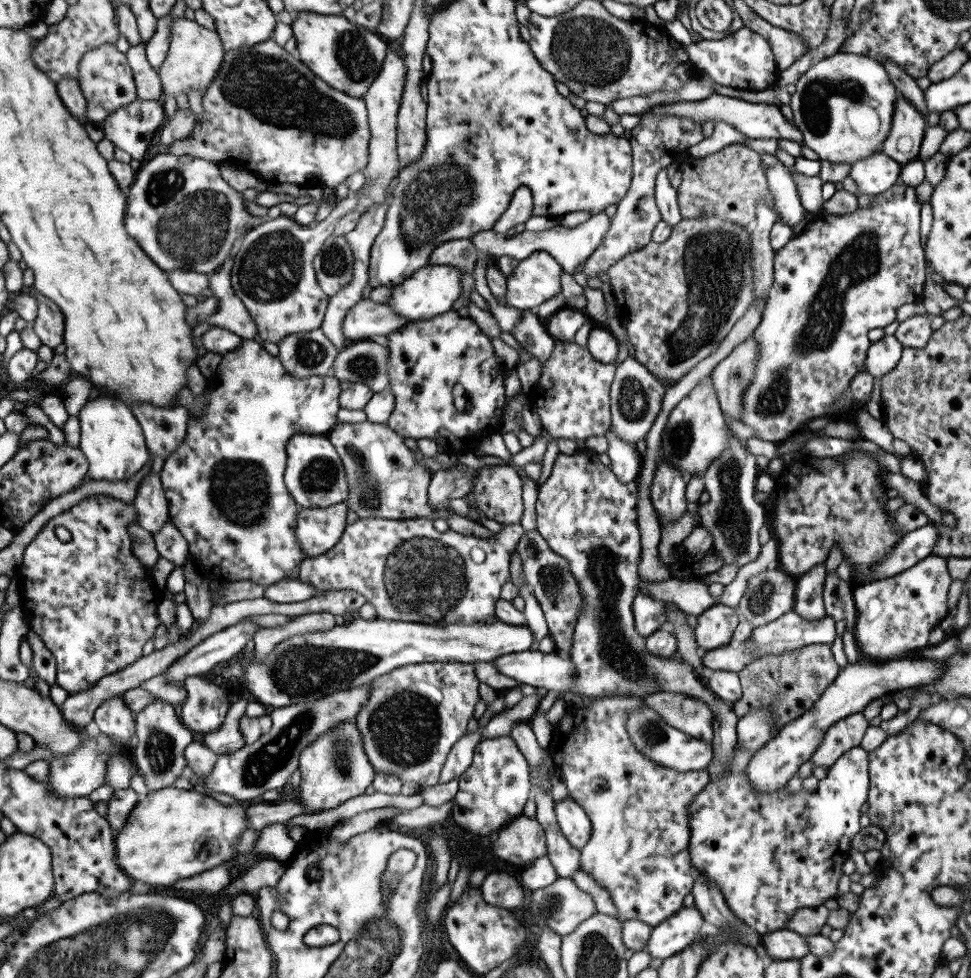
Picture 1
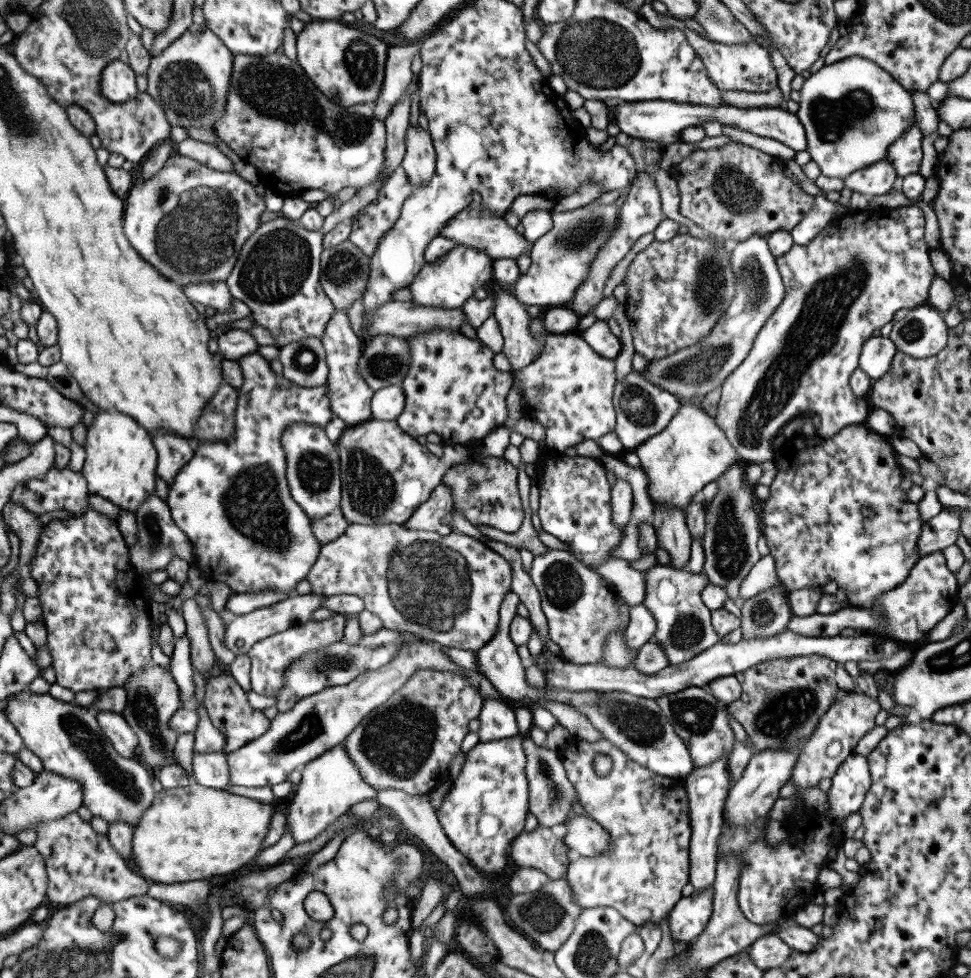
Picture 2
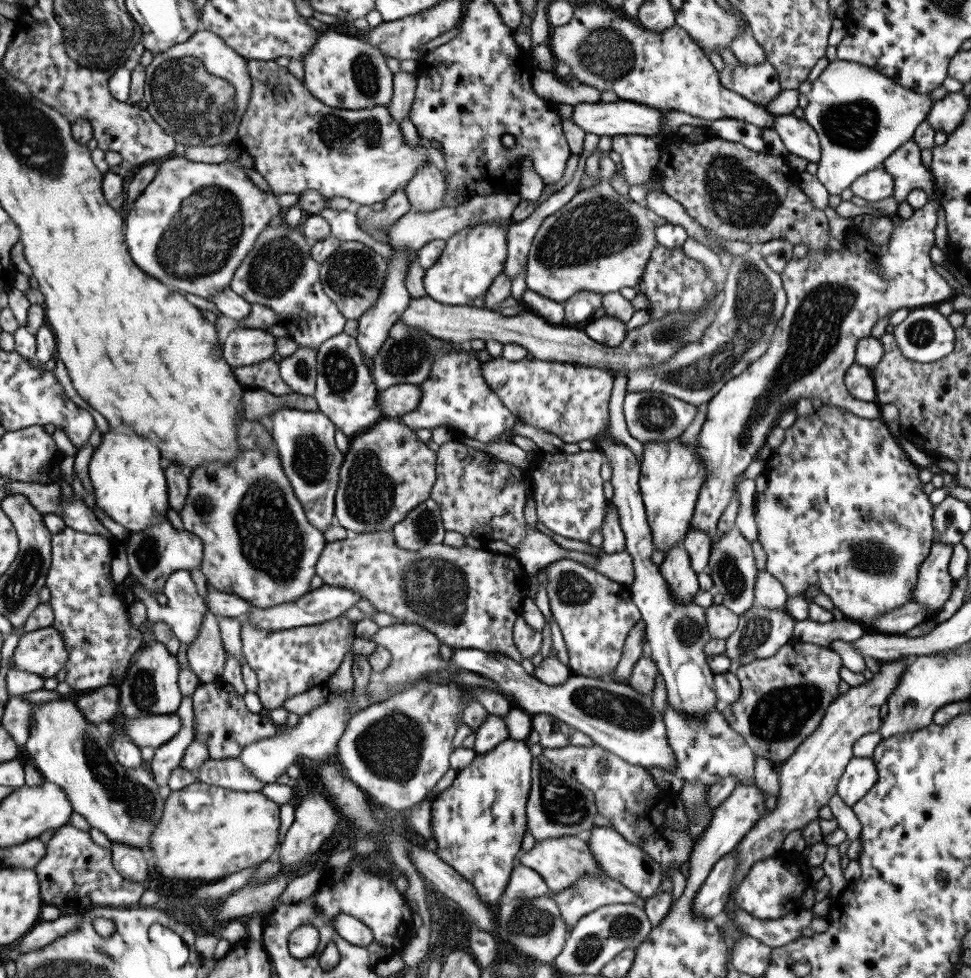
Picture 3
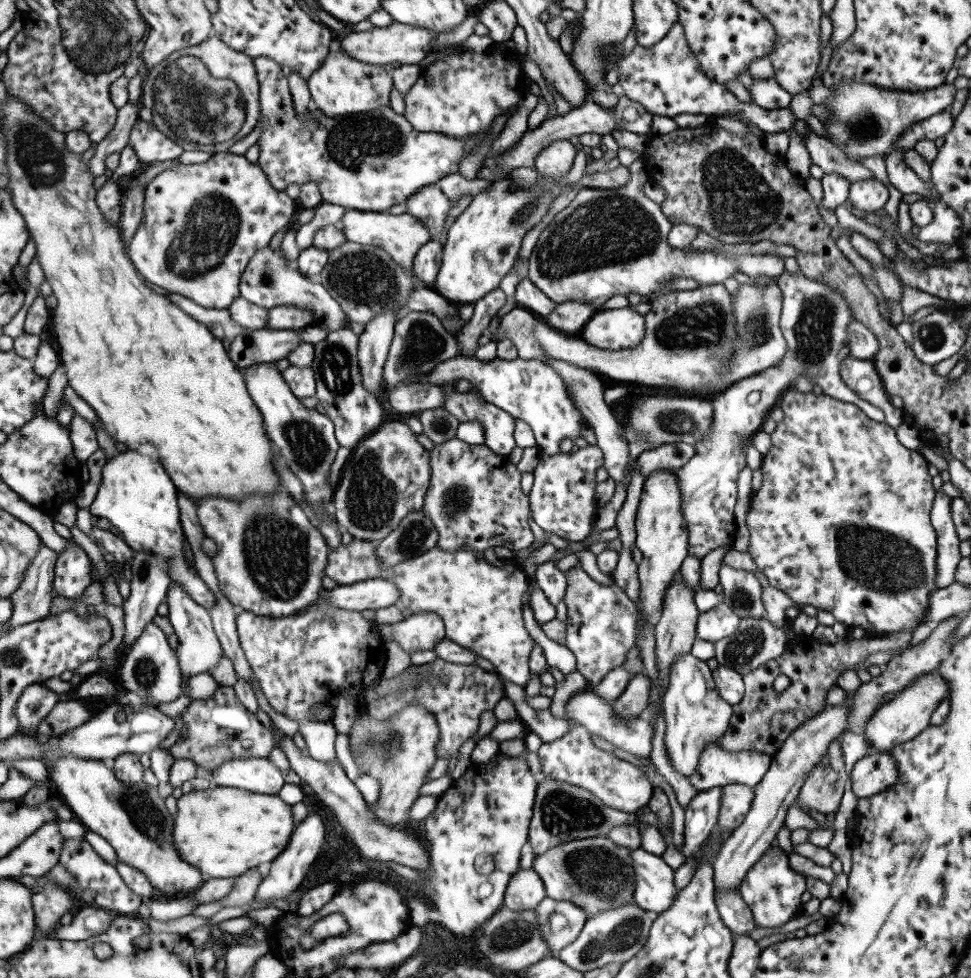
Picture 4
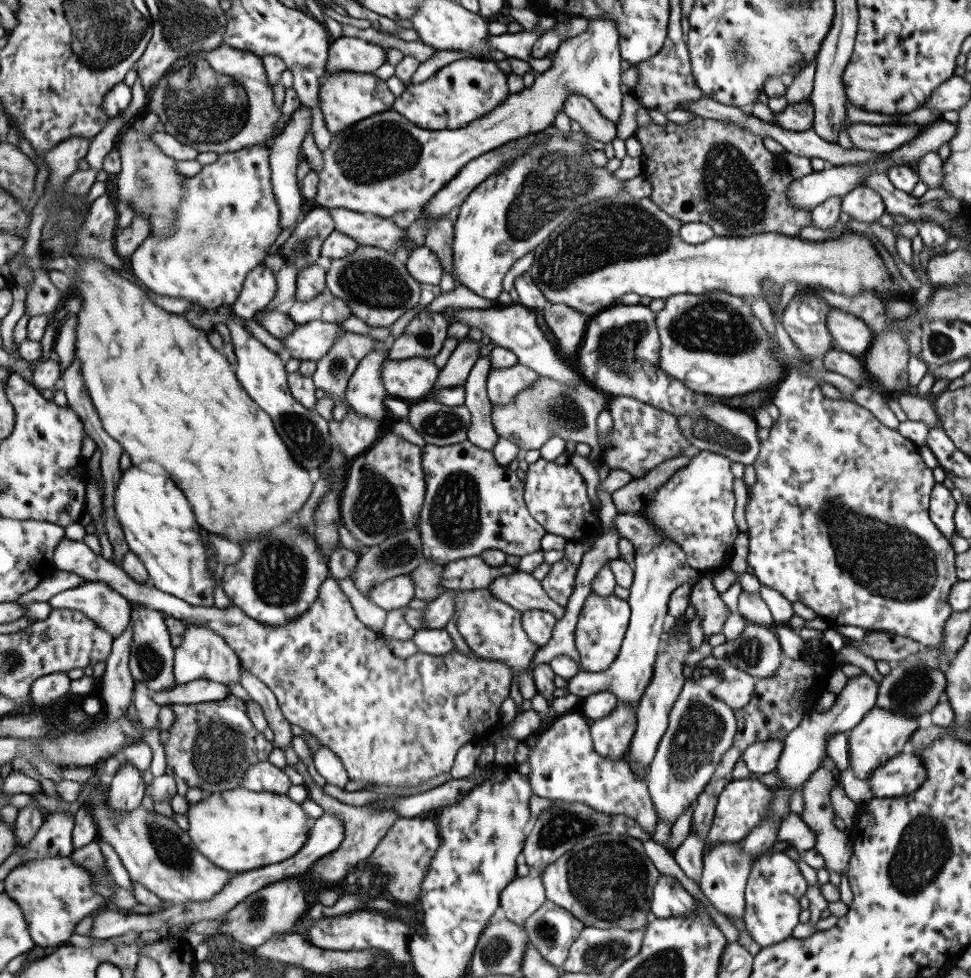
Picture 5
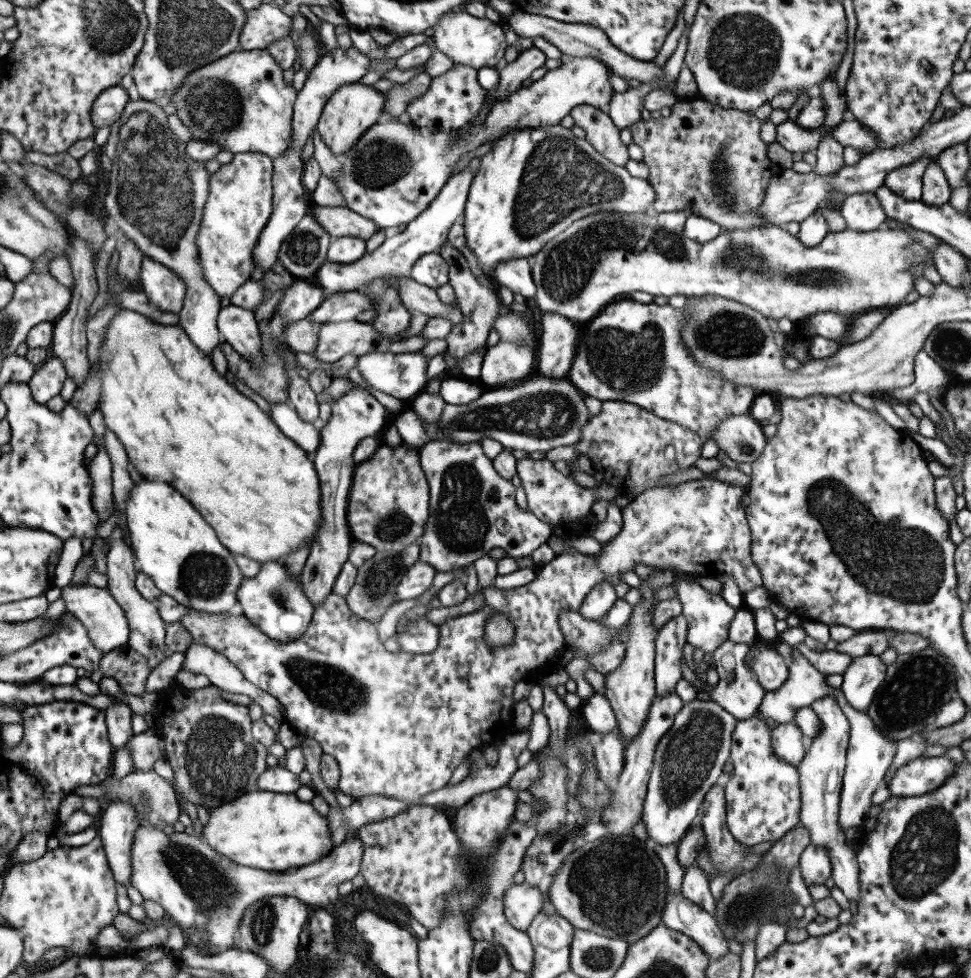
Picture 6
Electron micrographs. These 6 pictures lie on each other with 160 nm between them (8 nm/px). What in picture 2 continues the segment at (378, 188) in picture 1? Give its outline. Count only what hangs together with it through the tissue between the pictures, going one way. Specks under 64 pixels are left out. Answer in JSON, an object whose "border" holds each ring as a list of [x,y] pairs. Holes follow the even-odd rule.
{"border":[[[415,41],[406,46],[389,45],[386,50],[382,87],[378,97],[371,104],[372,113],[382,122],[390,106],[404,95],[406,86],[411,78],[414,78],[409,70],[409,64],[413,56],[419,53],[420,43]]]}

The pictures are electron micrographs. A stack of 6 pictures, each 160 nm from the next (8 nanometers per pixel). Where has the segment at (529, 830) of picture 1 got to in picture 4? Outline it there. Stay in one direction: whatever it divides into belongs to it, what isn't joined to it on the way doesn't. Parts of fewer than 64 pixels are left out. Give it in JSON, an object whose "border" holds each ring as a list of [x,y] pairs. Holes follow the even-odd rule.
{"border":[[[607,837],[583,838],[555,846],[534,857],[531,869],[539,876],[547,897],[572,902],[580,906],[587,917],[633,903],[635,878],[629,849],[613,844]]]}

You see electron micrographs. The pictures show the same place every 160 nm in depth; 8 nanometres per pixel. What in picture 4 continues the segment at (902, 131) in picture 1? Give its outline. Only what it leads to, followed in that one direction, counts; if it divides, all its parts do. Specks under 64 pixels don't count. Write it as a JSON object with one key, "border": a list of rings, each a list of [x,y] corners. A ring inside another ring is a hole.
{"border":[[[894,148],[886,155],[884,160],[887,182],[901,192],[901,194],[922,194],[938,198],[937,191],[928,180],[921,180],[906,164],[902,161],[903,148]]]}

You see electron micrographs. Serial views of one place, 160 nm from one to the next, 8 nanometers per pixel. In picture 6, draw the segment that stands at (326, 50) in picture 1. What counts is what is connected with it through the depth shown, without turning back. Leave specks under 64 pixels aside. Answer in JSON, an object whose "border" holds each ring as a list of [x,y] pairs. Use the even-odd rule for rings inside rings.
{"border":[[[358,81],[344,84],[326,99],[314,132],[326,144],[331,154],[337,157],[354,146],[369,127],[384,118],[384,100],[384,94],[375,91],[371,85],[363,85]]]}

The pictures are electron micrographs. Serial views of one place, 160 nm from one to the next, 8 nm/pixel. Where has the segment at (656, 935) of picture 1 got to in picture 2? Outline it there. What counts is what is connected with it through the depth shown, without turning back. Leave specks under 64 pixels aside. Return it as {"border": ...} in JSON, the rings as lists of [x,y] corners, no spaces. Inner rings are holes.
{"border":[[[713,888],[682,896],[668,912],[670,938],[679,945],[691,944],[705,928],[712,913]]]}

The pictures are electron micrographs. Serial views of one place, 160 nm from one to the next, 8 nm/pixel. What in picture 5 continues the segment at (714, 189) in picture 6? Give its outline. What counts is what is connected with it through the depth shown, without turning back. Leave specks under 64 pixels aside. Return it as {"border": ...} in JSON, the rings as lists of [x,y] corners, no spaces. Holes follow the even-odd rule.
{"border":[[[693,116],[685,124],[667,121],[659,126],[649,122],[637,128],[634,137],[641,145],[643,175],[649,181],[650,201],[670,217],[684,222],[702,222],[711,227],[714,236],[751,236],[762,232],[776,232],[799,237],[799,228],[812,226],[808,208],[794,208],[786,201],[787,185],[793,180],[785,161],[768,152],[761,137],[735,124],[719,119]]]}

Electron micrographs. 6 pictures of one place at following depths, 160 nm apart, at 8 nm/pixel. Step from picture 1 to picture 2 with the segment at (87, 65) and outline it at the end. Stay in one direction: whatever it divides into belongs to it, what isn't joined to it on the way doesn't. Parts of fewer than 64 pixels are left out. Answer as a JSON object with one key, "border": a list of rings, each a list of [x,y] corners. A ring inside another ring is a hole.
{"border":[[[111,60],[102,74],[102,91],[113,103],[122,103],[135,98],[135,80],[133,71],[125,62]]]}

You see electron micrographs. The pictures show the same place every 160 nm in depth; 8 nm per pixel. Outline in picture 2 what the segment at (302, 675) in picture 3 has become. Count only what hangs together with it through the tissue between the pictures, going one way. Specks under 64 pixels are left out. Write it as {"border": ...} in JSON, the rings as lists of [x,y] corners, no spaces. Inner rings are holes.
{"border":[[[333,614],[327,619],[309,620],[254,642],[246,652],[250,658],[250,690],[261,696],[276,696],[279,689],[284,685],[284,670],[294,660],[298,660],[309,651],[322,650],[322,648],[342,640],[343,625],[344,617]]]}

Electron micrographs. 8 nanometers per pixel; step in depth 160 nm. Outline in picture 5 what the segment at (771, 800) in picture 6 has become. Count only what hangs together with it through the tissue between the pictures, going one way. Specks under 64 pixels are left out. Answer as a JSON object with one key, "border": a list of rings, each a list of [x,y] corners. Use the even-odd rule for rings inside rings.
{"border":[[[749,773],[748,778],[728,782],[719,793],[703,850],[721,842],[743,841],[743,837],[747,837],[747,833],[763,821],[761,817],[764,817],[764,811],[769,809],[771,796],[774,796],[774,790],[759,782],[757,775],[753,773]]]}

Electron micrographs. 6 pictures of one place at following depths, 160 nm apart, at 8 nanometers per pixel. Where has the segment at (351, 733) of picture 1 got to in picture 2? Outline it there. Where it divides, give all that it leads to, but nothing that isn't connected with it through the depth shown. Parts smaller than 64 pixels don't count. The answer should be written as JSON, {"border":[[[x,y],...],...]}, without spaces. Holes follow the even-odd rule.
{"border":[[[342,743],[310,760],[302,766],[300,781],[288,797],[289,809],[285,819],[294,845],[309,843],[335,823],[337,817],[345,815],[351,806],[363,800],[376,800],[376,790],[363,782]]]}

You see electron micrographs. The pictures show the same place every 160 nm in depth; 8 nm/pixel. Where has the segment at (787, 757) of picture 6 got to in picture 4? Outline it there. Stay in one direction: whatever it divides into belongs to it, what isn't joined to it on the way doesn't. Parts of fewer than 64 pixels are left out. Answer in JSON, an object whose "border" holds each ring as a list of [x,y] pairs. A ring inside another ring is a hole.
{"border":[[[718,740],[704,744],[703,752],[699,756],[697,770],[688,776],[689,784],[697,791],[704,791],[711,787],[723,785],[744,784],[753,788],[768,769],[771,756],[762,752],[733,752],[724,750]]]}

